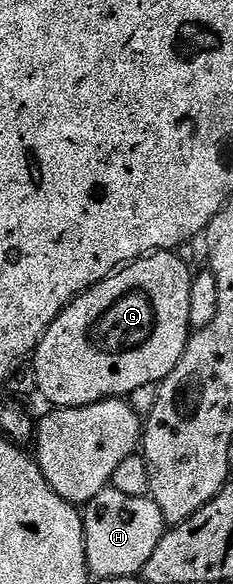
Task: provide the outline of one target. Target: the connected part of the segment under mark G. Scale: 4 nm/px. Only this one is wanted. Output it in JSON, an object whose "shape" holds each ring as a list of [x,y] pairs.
{"shape":[[[156,251],[152,255],[147,255],[141,259],[135,259],[134,262],[126,264],[125,267],[114,272],[104,281],[100,281],[94,287],[89,287],[82,295],[78,295],[72,300],[61,313],[56,317],[56,321],[52,321],[52,325],[42,334],[42,340],[38,343],[36,350],[33,352],[34,359],[34,379],[38,382],[38,391],[47,399],[48,402],[54,403],[55,408],[64,407],[87,407],[93,403],[99,403],[105,399],[121,399],[128,397],[136,389],[140,389],[140,385],[157,385],[163,379],[168,377],[168,373],[172,373],[172,369],[176,369],[176,365],[180,361],[180,357],[186,351],[186,342],[190,340],[192,328],[190,326],[190,318],[188,317],[188,309],[192,298],[192,281],[194,275],[190,267],[184,260],[174,251]]]}

